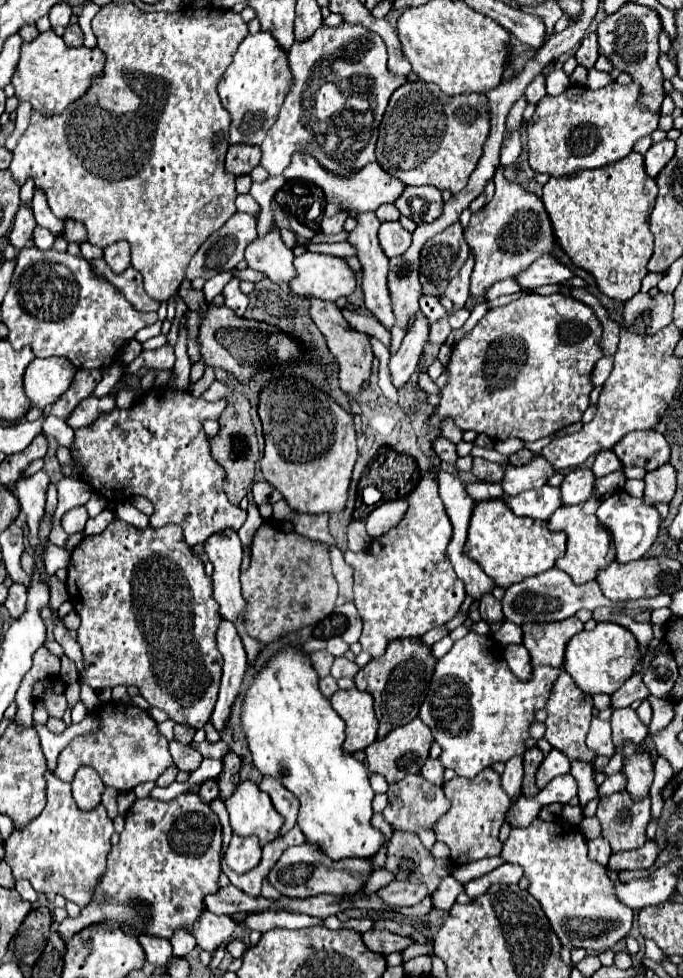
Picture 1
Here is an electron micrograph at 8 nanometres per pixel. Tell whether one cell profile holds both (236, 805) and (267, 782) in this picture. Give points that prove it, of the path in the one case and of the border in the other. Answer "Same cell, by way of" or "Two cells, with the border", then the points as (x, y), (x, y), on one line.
Two cells, with the border (258, 785), (263, 792), (269, 795), (275, 810), (284, 818), (283, 827), (280, 829), (282, 835)

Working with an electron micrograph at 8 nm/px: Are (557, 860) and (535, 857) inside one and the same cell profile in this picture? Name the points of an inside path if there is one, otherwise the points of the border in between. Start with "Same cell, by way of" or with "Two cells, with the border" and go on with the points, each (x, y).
Same cell, by way of (539, 855)

